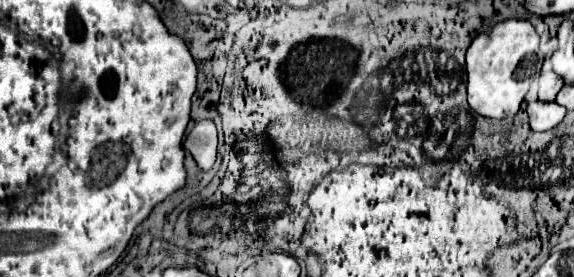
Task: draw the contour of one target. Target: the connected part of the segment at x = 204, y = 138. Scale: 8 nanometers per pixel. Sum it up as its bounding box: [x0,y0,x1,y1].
[183,120,217,172]

